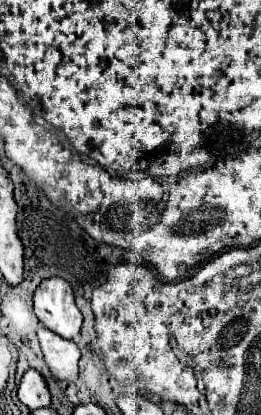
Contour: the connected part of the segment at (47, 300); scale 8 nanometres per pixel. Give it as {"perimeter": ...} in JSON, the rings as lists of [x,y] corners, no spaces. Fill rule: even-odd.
{"perimeter":[[[46,278],[34,292],[34,312],[38,320],[62,338],[76,338],[82,326],[82,314],[74,304],[72,288],[62,278]]]}

